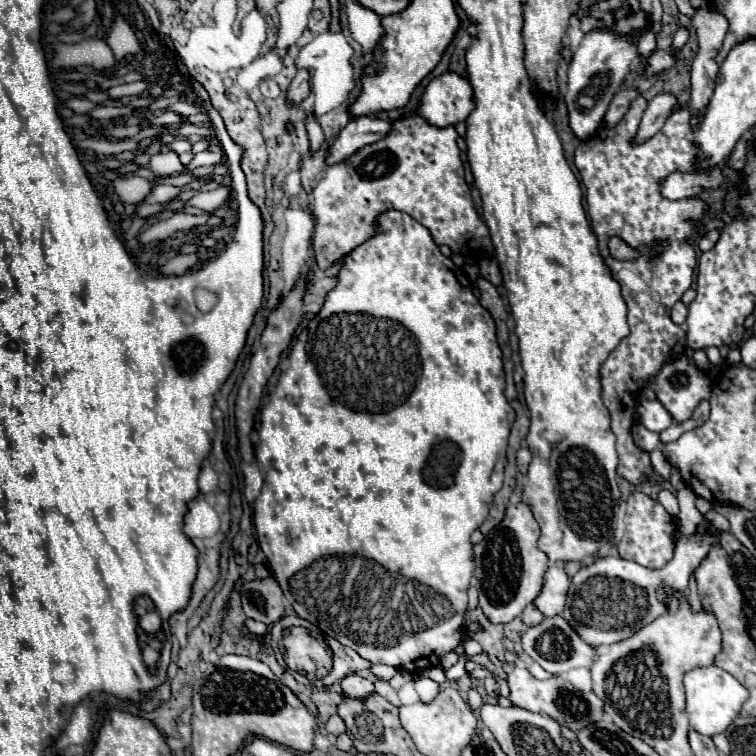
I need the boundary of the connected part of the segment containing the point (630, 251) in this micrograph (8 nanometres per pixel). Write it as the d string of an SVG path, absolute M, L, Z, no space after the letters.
M612 238L610 240L610 254L618 260L634 260L638 256L638 252L634 248L630 248L624 240L620 238Z

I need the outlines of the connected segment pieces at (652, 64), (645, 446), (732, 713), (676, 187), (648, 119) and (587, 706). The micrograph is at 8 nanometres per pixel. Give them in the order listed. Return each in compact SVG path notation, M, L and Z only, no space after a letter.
M656 50L656 52L652 52L652 54L648 56L648 70L646 70L646 74L652 76L652 74L656 74L656 72L662 72L662 70L666 70L666 68L672 68L674 62L676 62L676 58L674 58L670 52Z
M634 424L632 436L634 436L634 442L636 442L642 450L646 450L646 452L652 452L652 450L660 448L660 438L658 438L658 434L646 430L642 424Z
M718 666L694 668L684 676L684 686L686 686L686 712L690 716L690 726L704 736L722 734L732 724L732 720L738 718L744 700L748 700L748 690L734 676L720 670Z
M714 168L708 174L684 174L684 172L672 172L666 180L662 180L662 196L668 200L680 200L700 194L706 188L720 188L722 186L722 170Z
M664 92L664 94L658 94L650 100L644 116L642 116L642 122L640 122L640 128L638 128L638 134L634 138L634 142L644 142L648 138L652 138L662 126L664 122L668 120L668 116L672 114L676 106L676 98L674 94L670 92Z
M516 666L508 674L508 686L510 686L510 700L514 706L520 706L530 712L538 712L544 716L552 716L560 726L570 728L572 732L578 732L580 728L586 728L588 724L596 724L602 720L604 714L604 702L594 692L580 692L570 682L562 680L560 676L550 676L546 680L534 678L524 666Z

